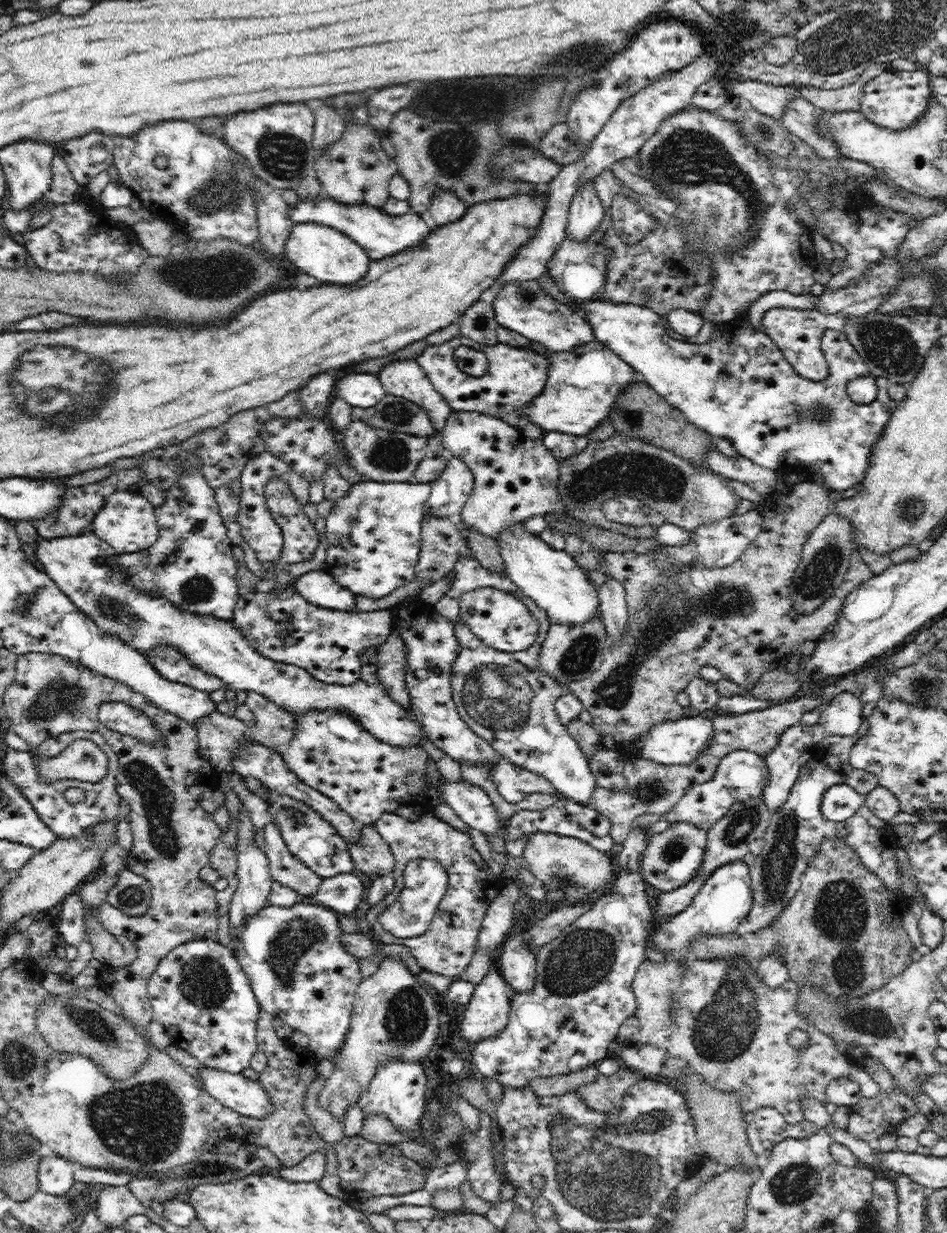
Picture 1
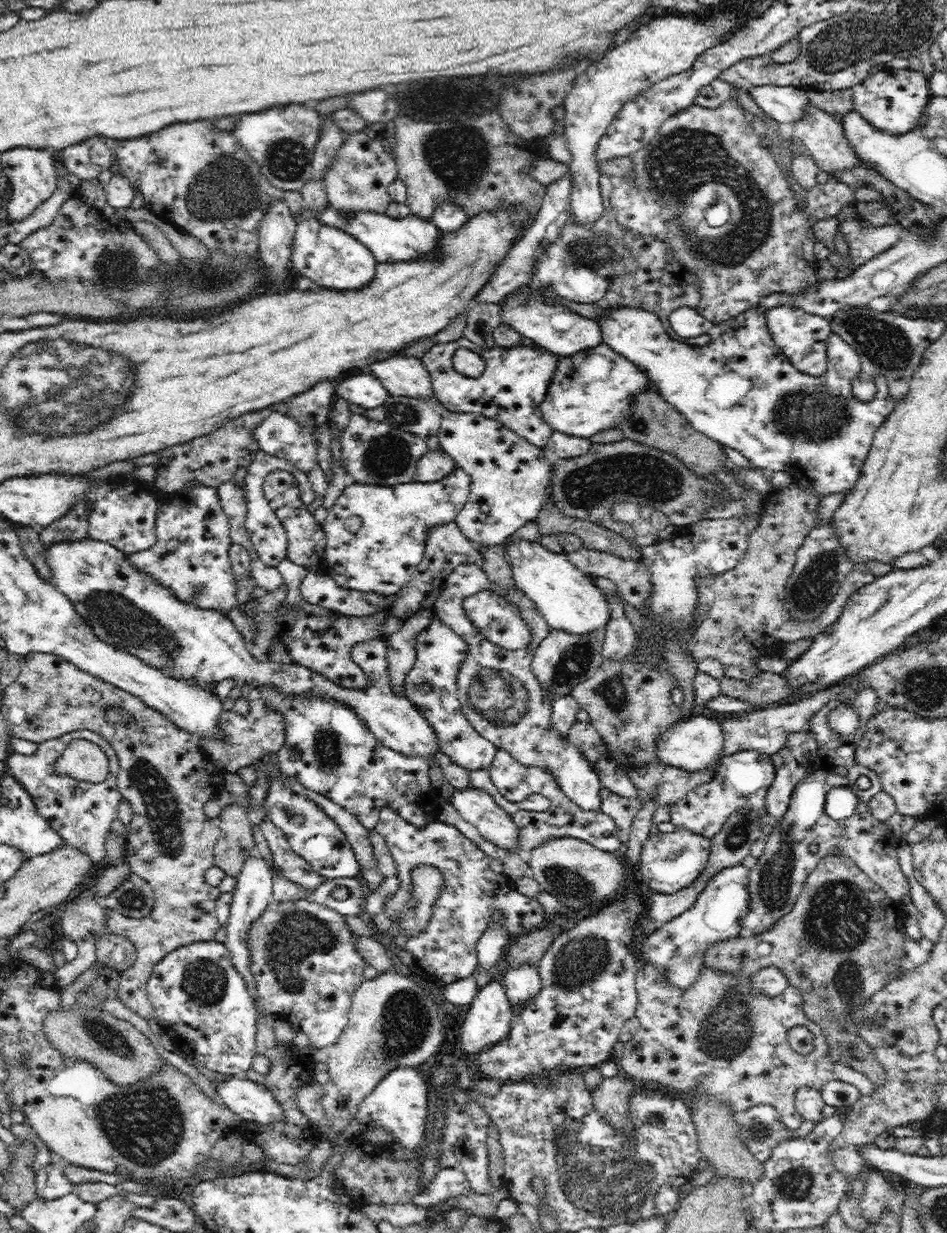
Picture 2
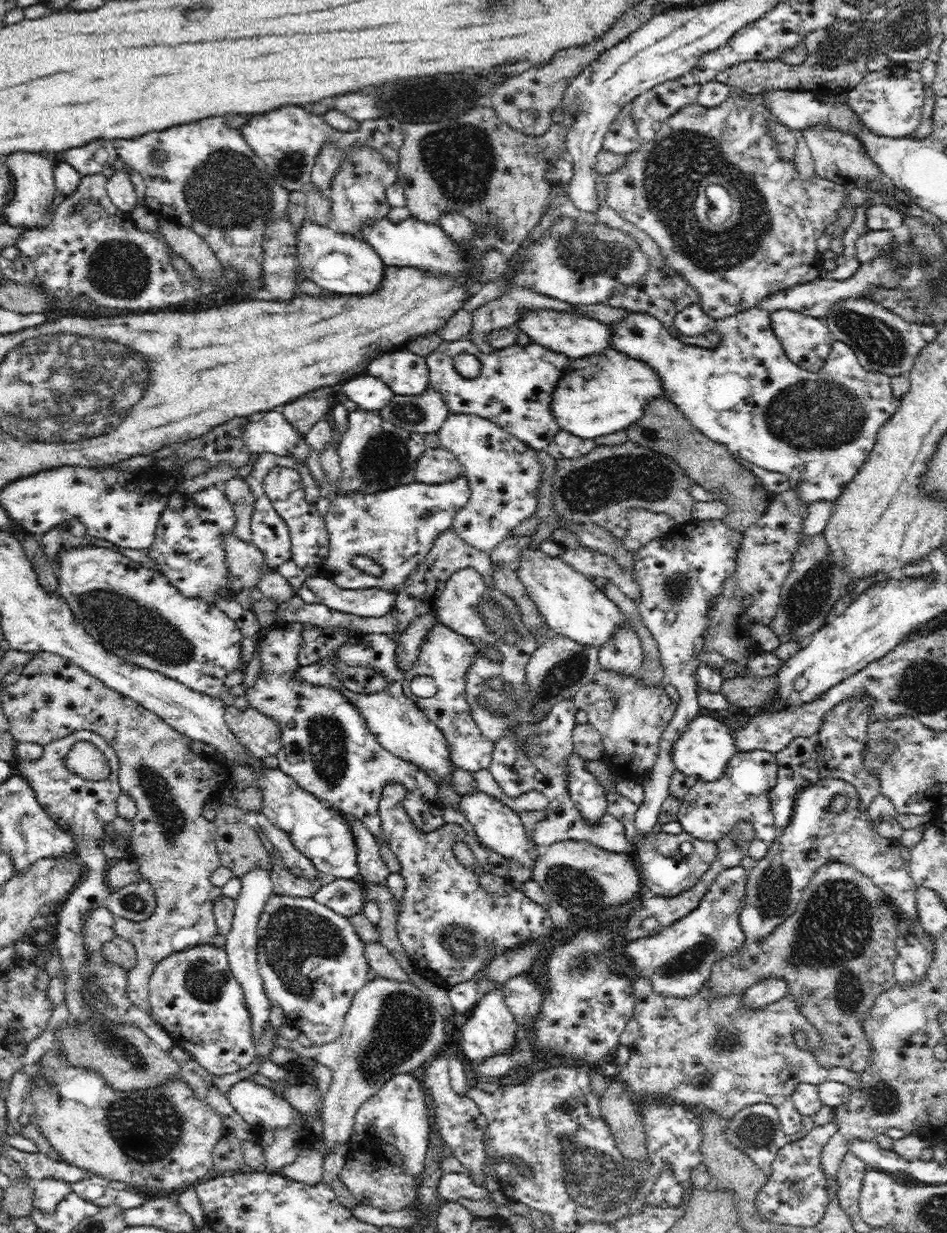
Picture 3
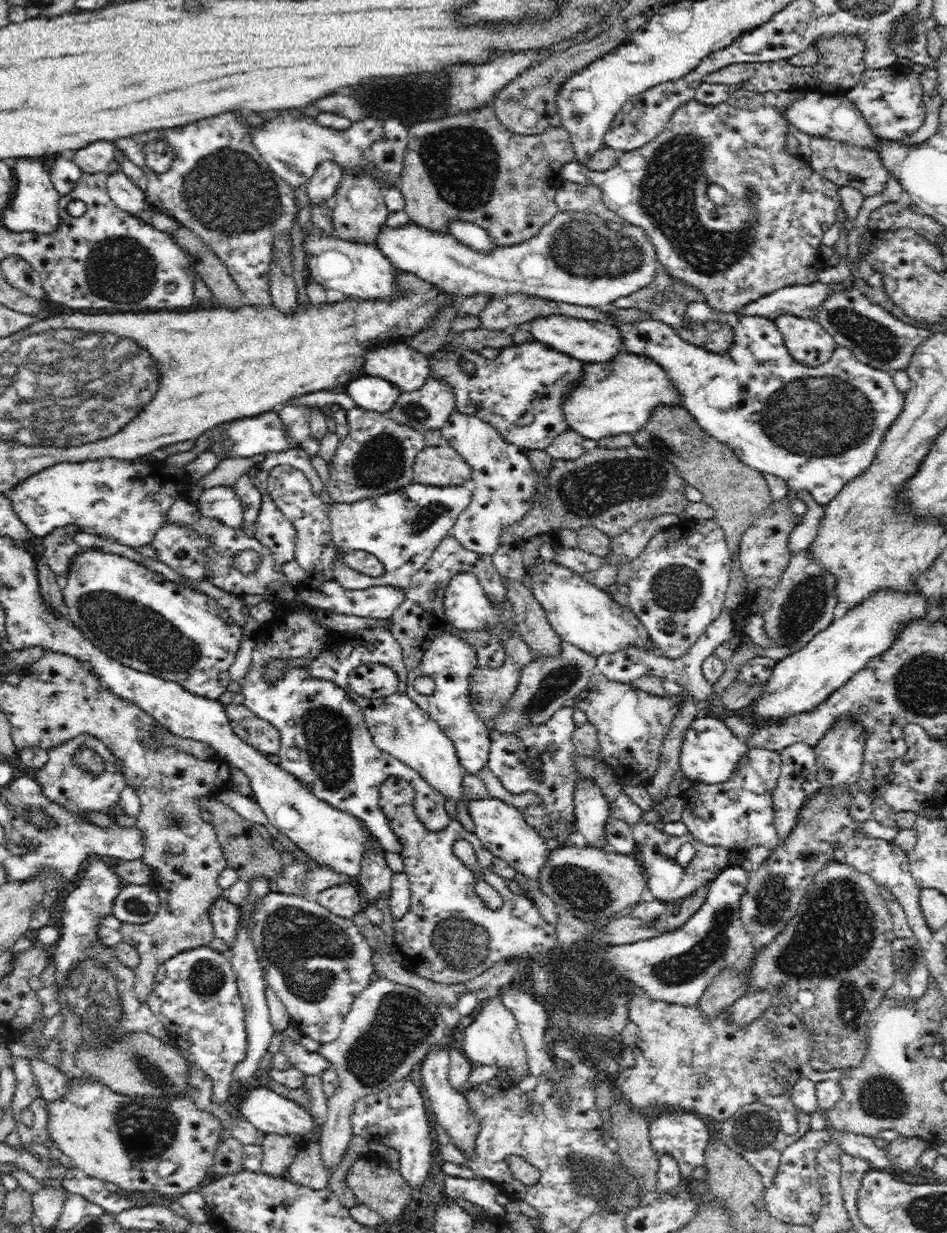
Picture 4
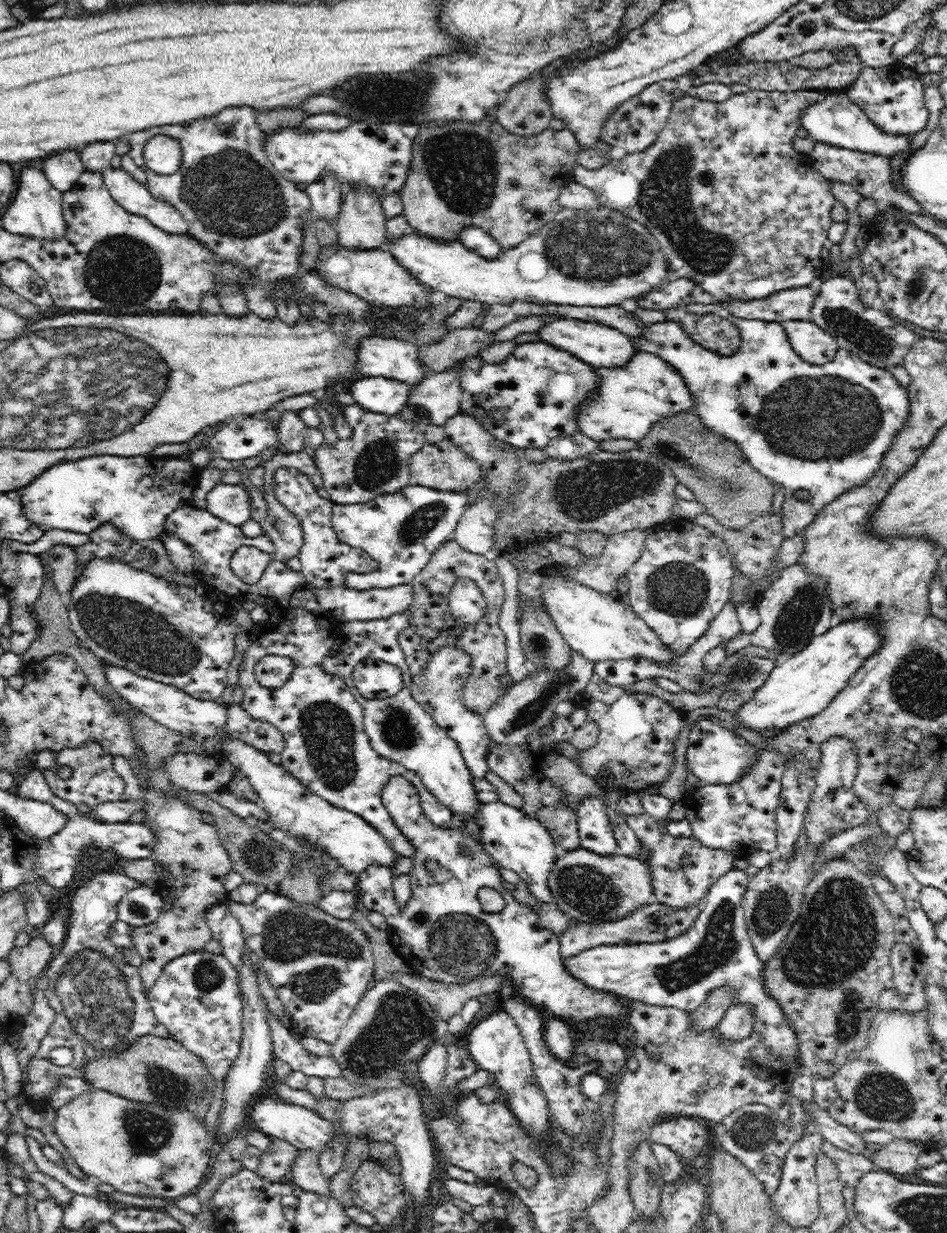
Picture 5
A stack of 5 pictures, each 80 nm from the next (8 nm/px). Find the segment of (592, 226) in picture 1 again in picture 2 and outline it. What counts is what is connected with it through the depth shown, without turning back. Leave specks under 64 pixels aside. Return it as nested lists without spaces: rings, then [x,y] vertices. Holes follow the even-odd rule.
[[[709,10],[702,16],[676,16],[674,14],[666,15],[663,17],[654,17],[649,19],[646,26],[638,28],[630,38],[628,42],[624,42],[622,46],[615,44],[610,49],[610,52],[606,53],[604,58],[598,60],[598,62],[592,62],[590,66],[586,66],[585,71],[576,74],[575,83],[573,87],[568,91],[563,106],[565,107],[565,119],[563,121],[565,132],[564,135],[567,140],[568,148],[571,152],[571,159],[568,161],[569,170],[572,173],[571,182],[571,221],[577,226],[592,226],[596,221],[600,220],[602,214],[604,214],[604,202],[602,198],[602,191],[600,191],[600,176],[601,172],[596,165],[596,148],[598,142],[606,132],[608,125],[614,120],[614,116],[620,112],[620,109],[626,102],[630,102],[640,92],[644,92],[646,88],[650,88],[653,84],[666,80],[669,76],[674,76],[684,72],[693,67],[696,59],[706,52],[709,48],[719,45],[720,40],[730,34],[730,30],[734,28],[740,17],[738,17],[736,11],[727,10]]]

